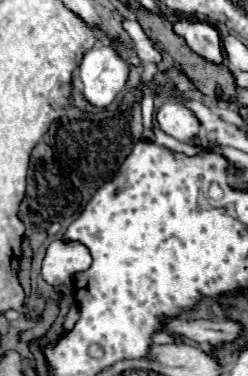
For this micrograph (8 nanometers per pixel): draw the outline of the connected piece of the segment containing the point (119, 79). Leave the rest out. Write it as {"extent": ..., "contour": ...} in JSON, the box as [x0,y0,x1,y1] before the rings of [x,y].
{"extent":[78,44,130,108],"contour":[[[100,44],[88,50],[80,62],[78,76],[84,84],[84,98],[100,108],[112,104],[128,82],[130,66],[110,44]]]}

